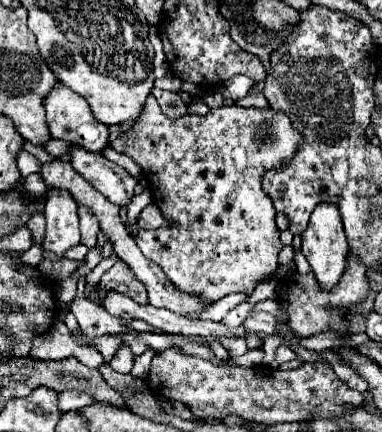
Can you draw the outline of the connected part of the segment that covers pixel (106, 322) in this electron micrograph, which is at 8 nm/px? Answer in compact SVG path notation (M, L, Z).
M79 277L77 297L71 303L59 303L59 309L71 311L79 321L79 329L83 329L83 333L87 337L101 337L101 335L107 335L107 333L127 331L127 327L121 323L119 317L111 317L103 307L99 307L93 301L83 297L85 285L86 278Z

